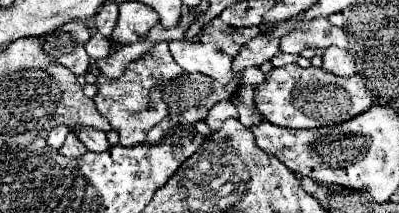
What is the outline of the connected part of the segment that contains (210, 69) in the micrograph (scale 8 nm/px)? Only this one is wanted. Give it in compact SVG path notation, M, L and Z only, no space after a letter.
M169 40L169 50L185 72L201 72L217 82L229 82L235 76L231 70L231 58L221 52L217 44Z

